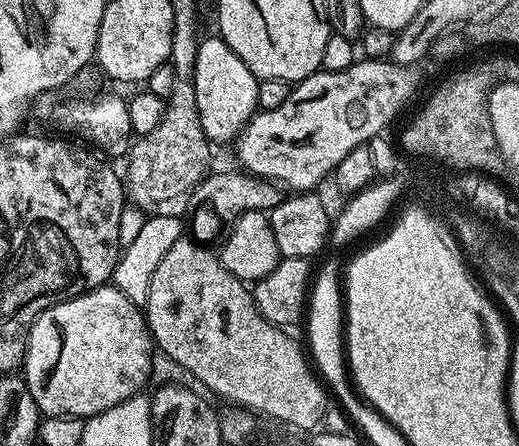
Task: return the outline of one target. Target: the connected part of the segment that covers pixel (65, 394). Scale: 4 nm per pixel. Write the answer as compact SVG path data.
M112 283L100 285L86 293L58 301L43 309L31 329L24 347L22 376L30 395L44 417L79 417L98 415L139 390L152 357L154 342L148 332L148 322L141 306L135 305Z

